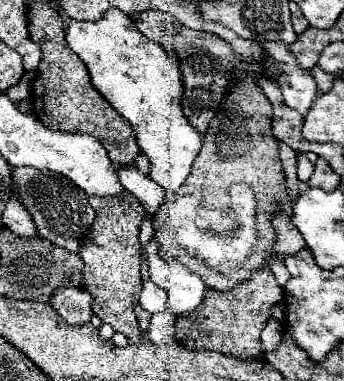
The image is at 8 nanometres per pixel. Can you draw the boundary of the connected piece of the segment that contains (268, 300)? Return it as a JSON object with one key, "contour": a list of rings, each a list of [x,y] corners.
{"contour":[[[261,266],[247,278],[227,292],[207,290],[203,302],[195,312],[177,318],[177,332],[181,344],[187,350],[217,350],[221,354],[237,356],[237,358],[259,358],[261,354],[261,330],[265,328],[271,308],[283,300],[283,288],[277,284],[269,266]]]}

